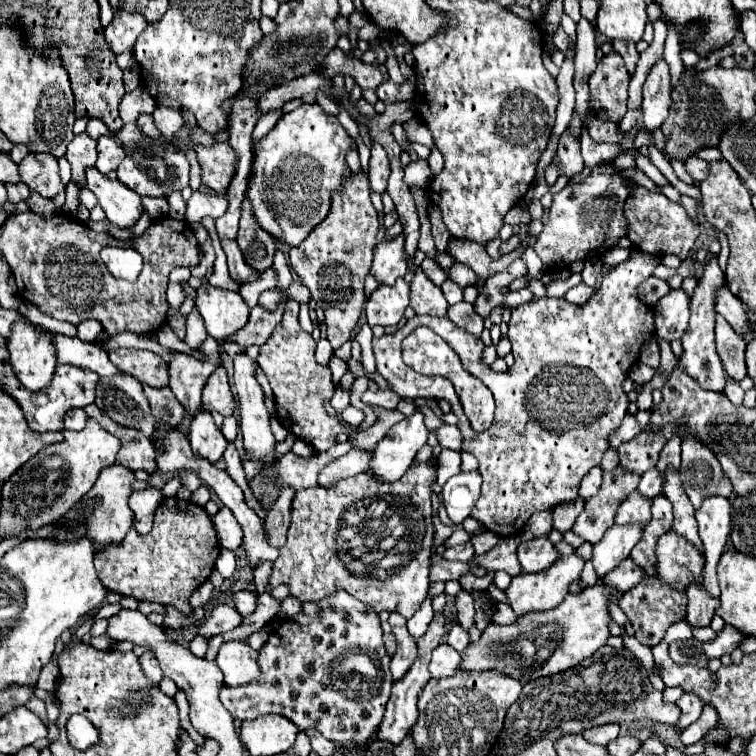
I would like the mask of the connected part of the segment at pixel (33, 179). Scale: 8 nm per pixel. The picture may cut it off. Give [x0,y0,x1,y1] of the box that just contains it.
[20,154,64,198]

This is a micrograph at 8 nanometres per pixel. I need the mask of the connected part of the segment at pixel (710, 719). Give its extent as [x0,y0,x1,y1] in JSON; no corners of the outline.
[680,708,716,746]

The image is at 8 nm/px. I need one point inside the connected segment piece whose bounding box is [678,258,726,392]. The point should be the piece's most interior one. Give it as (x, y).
(699, 360)

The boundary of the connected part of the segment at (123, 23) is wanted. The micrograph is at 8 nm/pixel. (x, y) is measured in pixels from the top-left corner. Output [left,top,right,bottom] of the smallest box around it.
[104,10,148,54]

